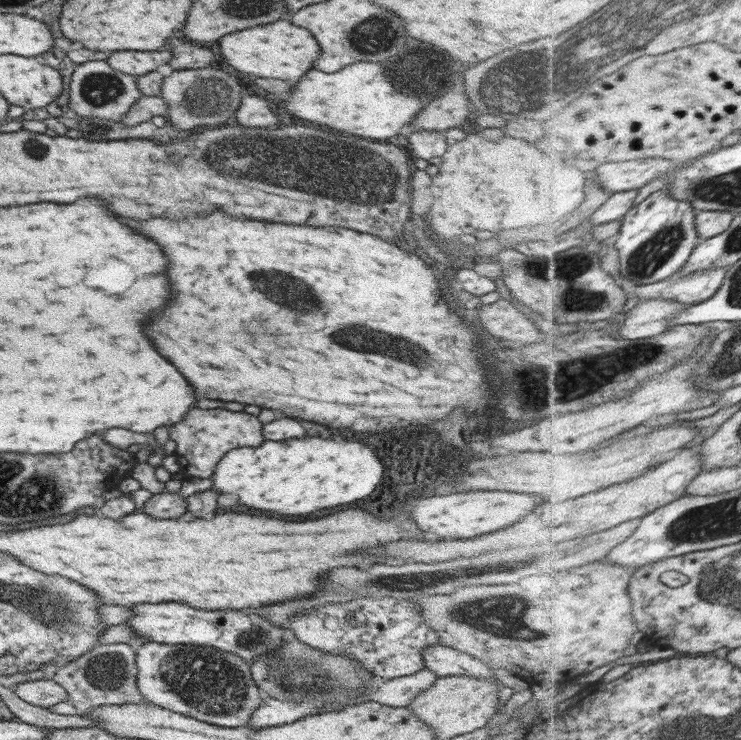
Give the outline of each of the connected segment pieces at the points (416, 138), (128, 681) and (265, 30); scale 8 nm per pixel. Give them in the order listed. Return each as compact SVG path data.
M422 130L411 132L407 136L411 154L415 159L436 162L446 149L443 131Z
M103 644L91 648L89 652L53 669L49 676L57 683L67 697L56 705L46 709L63 716L87 714L97 706L113 706L113 704L146 704L143 695L135 686L135 649L128 644Z
M286 17L277 22L273 21L271 24L232 32L217 40L217 46L219 46L217 48L219 56L237 73L253 74L255 78L287 80L293 85L299 79L297 76L303 76L311 68L311 62L315 60L317 52L321 51L315 38L311 36L311 32L291 24Z

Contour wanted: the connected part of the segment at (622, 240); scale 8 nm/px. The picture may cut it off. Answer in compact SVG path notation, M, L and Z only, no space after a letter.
M667 188L633 206L620 220L620 236L615 242L621 257L621 276L639 286L667 280L681 272L702 240L693 209L691 202L675 200Z

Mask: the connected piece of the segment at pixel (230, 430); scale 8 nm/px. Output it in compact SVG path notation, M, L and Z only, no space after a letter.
M187 410L183 420L169 426L169 438L175 442L174 456L184 477L211 478L215 472L215 464L225 452L241 446L259 446L261 438L261 424L255 416L243 412L229 412L229 410Z

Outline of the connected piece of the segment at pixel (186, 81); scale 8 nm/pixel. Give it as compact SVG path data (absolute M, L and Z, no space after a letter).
M191 68L177 70L161 79L161 100L170 109L169 120L181 130L191 130L194 126L218 127L232 122L240 104L239 84L235 78L221 70L211 68Z

